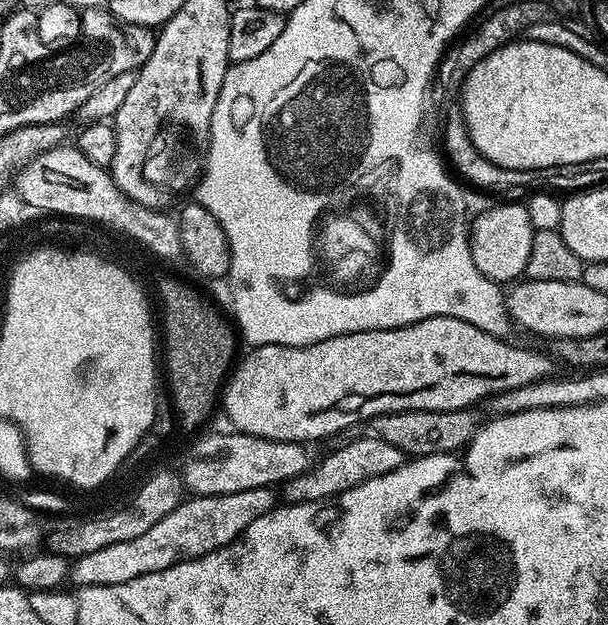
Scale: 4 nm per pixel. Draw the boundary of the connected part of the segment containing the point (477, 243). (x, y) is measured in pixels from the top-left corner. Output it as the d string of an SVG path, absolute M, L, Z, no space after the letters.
M522 202L499 203L496 207L485 208L469 223L473 265L477 265L485 277L500 285L507 285L510 279L518 280L526 272L535 232L535 226L529 221L529 213Z

